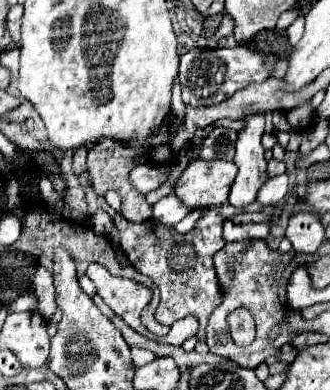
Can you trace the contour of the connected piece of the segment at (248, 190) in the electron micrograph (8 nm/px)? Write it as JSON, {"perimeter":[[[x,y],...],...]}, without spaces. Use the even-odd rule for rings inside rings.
{"perimeter":[[[251,113],[241,121],[245,127],[239,131],[235,143],[237,151],[233,159],[239,173],[231,185],[229,195],[229,203],[235,207],[243,207],[255,201],[257,191],[265,183],[267,173],[267,161],[263,159],[265,149],[261,145],[261,135],[265,131],[265,113]]]}

